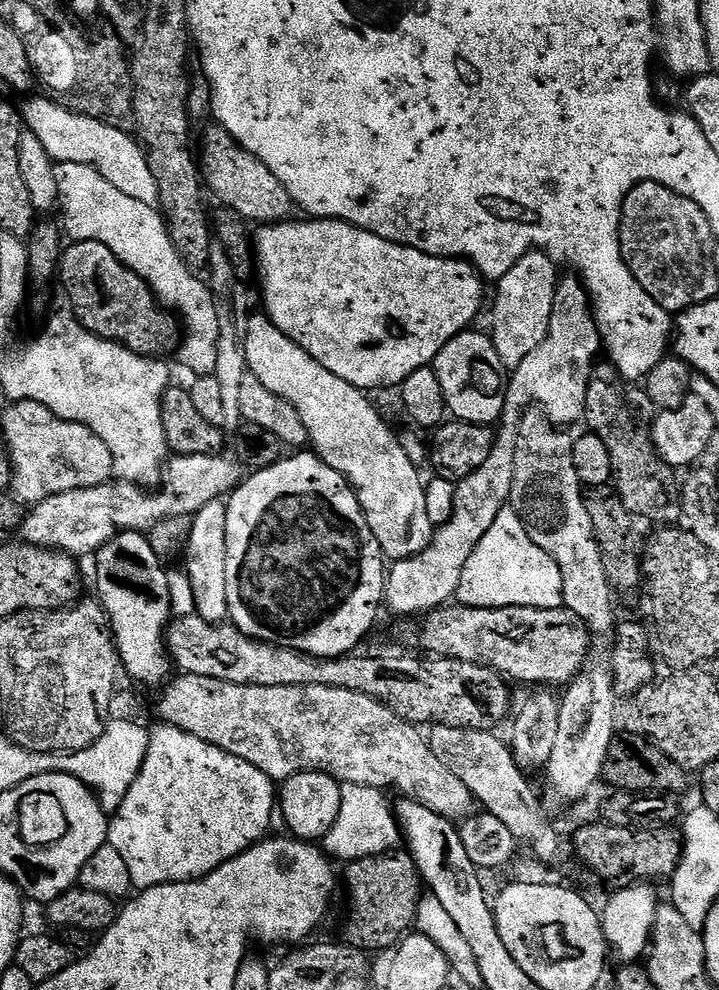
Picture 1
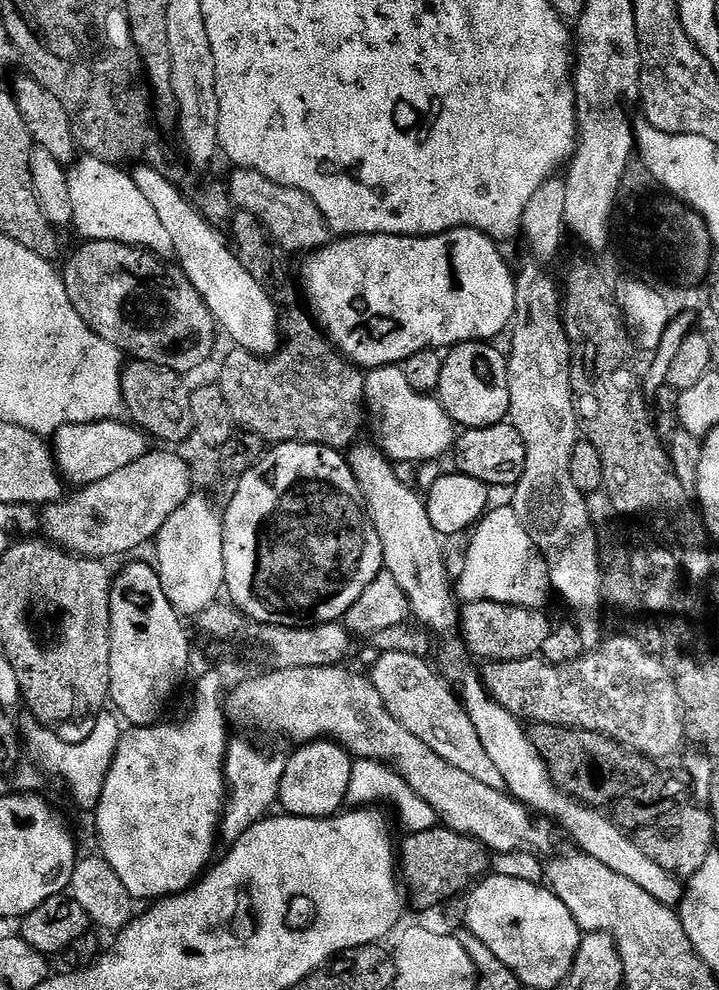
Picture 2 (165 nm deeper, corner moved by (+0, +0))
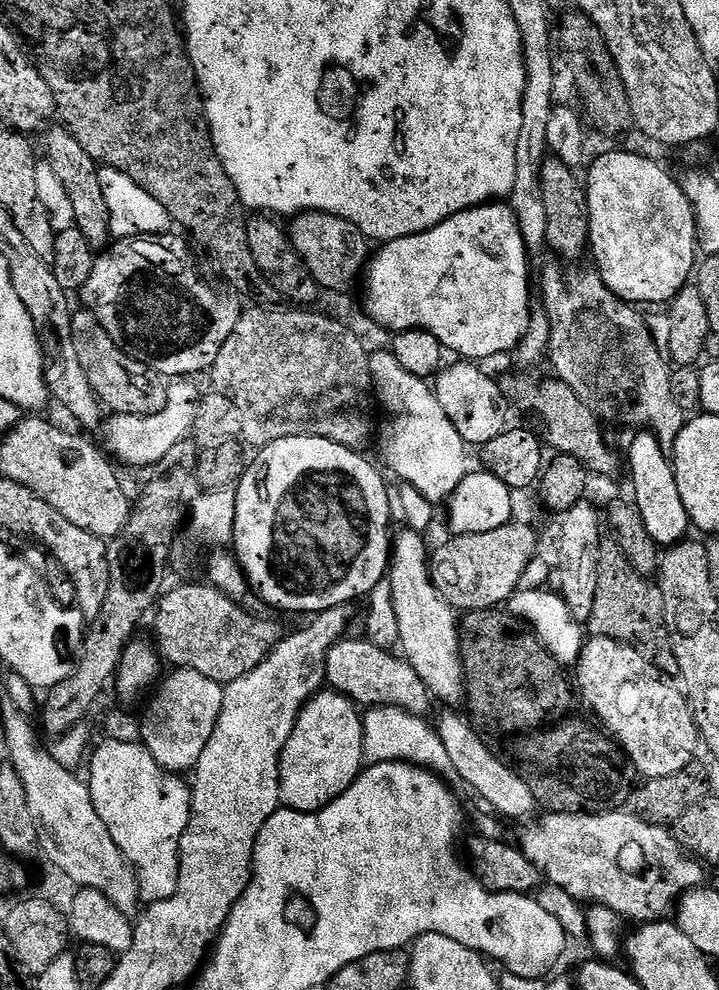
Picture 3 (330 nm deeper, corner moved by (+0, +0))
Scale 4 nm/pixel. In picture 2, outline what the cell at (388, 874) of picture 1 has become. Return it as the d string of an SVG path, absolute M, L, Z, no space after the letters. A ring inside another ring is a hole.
M437 826L421 832L408 832L404 841L398 844L398 868L406 885L410 904L416 908L436 908L455 896L463 897L473 886L479 885L490 872L490 852L482 842L454 830Z

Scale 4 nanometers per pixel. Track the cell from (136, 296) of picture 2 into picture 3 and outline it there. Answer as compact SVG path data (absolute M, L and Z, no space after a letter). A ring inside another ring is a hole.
M160 238L117 239L95 257L90 278L78 291L78 297L119 348L148 364L161 377L196 378L199 372L207 373L214 366L218 350L222 350L226 338L234 334L241 309L236 308L231 295L219 296L210 285L204 284L203 274L183 256L182 245L163 244L162 241Z

